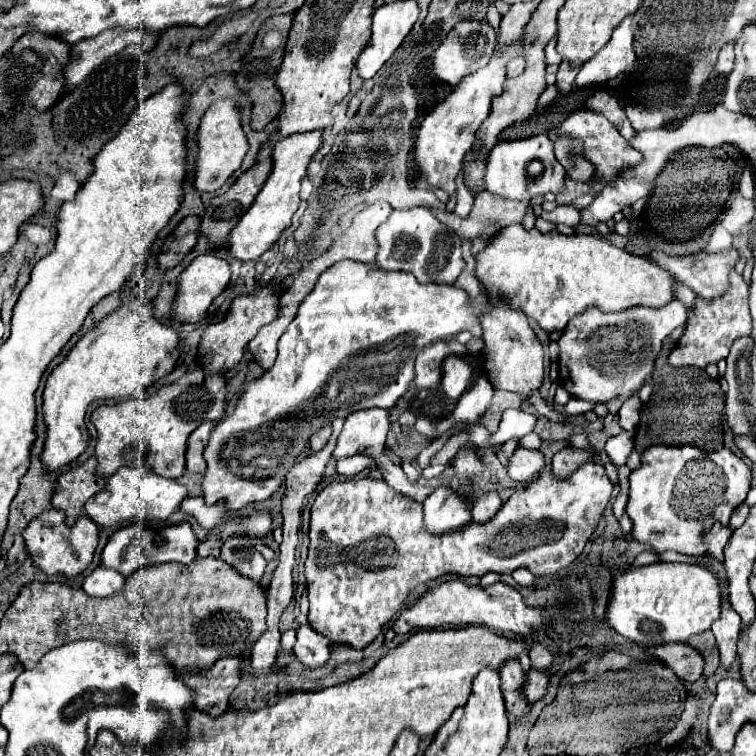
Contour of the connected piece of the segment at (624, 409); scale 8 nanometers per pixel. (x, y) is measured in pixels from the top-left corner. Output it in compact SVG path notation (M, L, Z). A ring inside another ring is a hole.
M638 394L633 395L630 399L623 403L619 410L619 423L620 426L626 431L635 431L637 423L641 419L641 411L643 410L644 403L640 400Z

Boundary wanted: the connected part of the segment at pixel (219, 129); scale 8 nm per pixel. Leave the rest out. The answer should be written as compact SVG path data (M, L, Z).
M233 99L215 101L207 109L207 113L201 117L201 123L197 129L197 145L199 145L199 153L195 157L193 187L199 193L217 191L229 179L229 175L241 167L241 161L249 149L247 139L245 139L243 129L241 129L237 103Z

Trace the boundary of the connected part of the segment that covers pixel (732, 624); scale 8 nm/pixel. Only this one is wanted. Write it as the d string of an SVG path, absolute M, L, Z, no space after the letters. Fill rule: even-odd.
M723 609L721 617L713 623L713 633L719 647L719 665L729 669L737 659L737 639L739 639L739 615L733 609Z

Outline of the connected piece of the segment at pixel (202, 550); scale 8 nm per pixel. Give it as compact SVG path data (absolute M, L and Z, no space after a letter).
M205 539L199 543L197 547L197 555L199 557L219 557L219 549L221 549L221 541L219 539Z

